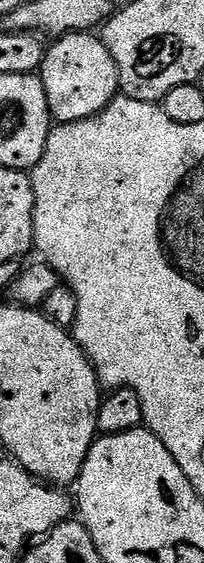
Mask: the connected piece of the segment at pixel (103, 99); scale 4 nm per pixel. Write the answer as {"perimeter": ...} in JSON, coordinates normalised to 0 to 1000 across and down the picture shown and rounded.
{"perimeter":[[[471,59],[304,62],[230,85],[186,137],[225,158],[235,199],[279,220],[456,211],[520,195],[588,162],[588,131],[539,87]]]}

